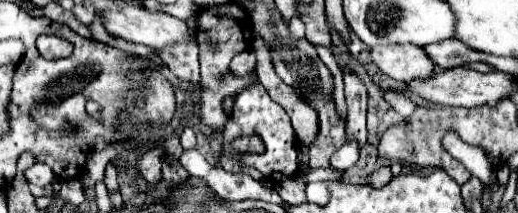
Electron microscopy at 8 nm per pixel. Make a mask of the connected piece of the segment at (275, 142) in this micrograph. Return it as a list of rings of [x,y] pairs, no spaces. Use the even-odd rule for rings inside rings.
[[[259,83],[249,85],[235,99],[231,121],[227,121],[225,131],[223,131],[223,135],[225,135],[223,147],[229,147],[229,143],[237,137],[245,137],[245,135],[253,135],[253,133],[257,133],[265,141],[265,147],[267,147],[265,153],[263,155],[235,155],[237,161],[241,161],[243,165],[251,165],[251,167],[259,169],[265,179],[273,179],[273,181],[281,181],[281,179],[297,173],[297,137],[295,137],[295,131],[291,127],[289,115],[285,113],[285,109],[281,105],[277,105],[269,97],[265,87]]]

